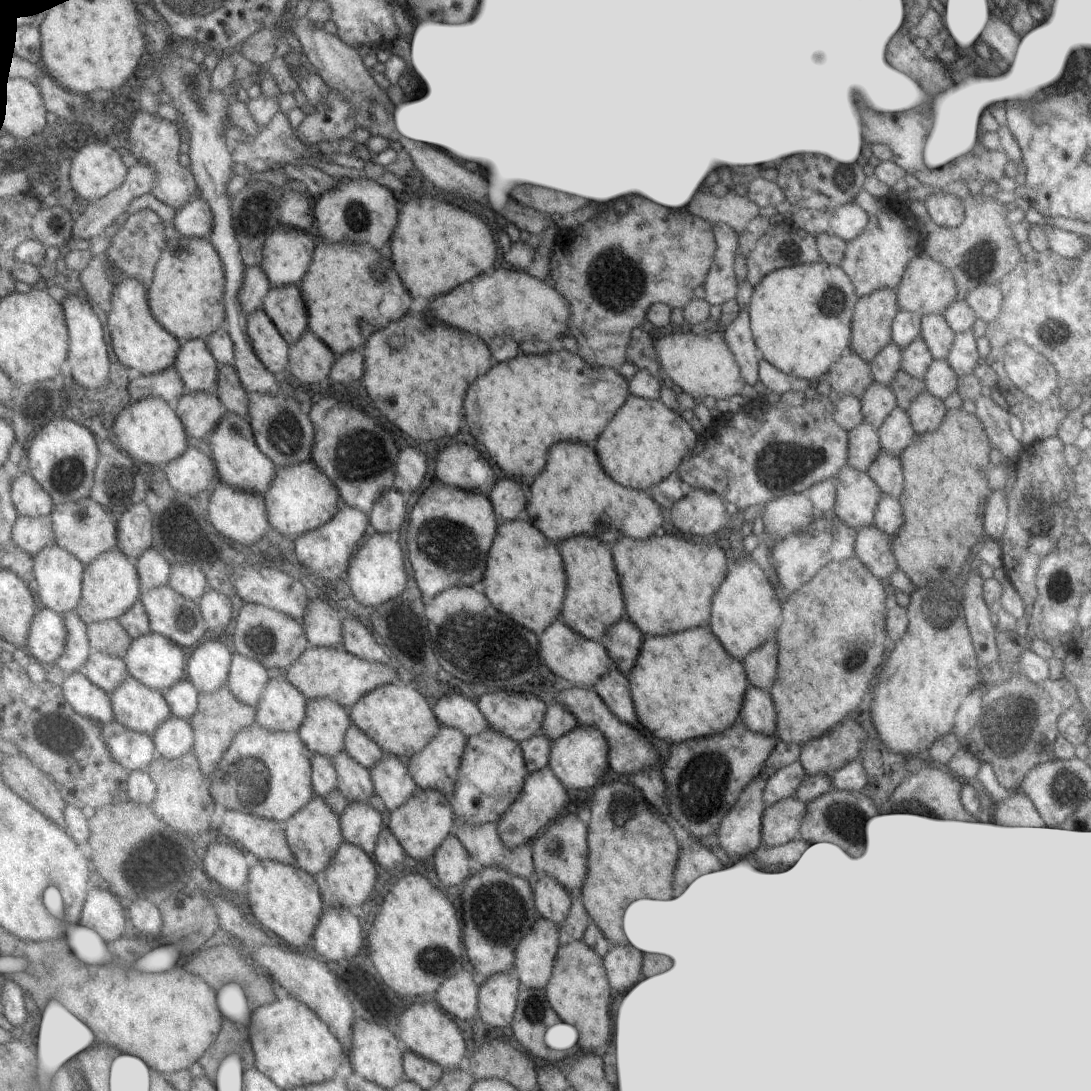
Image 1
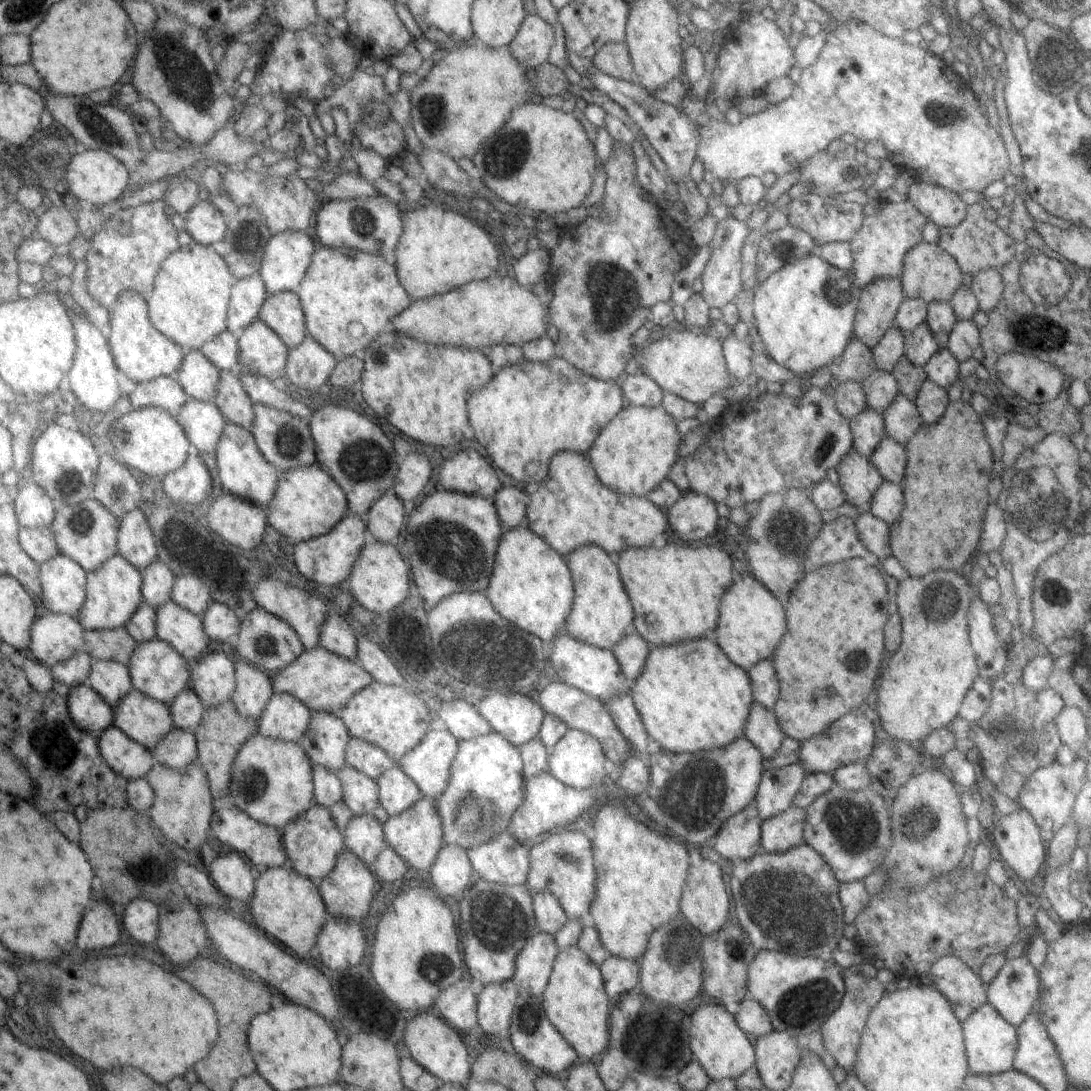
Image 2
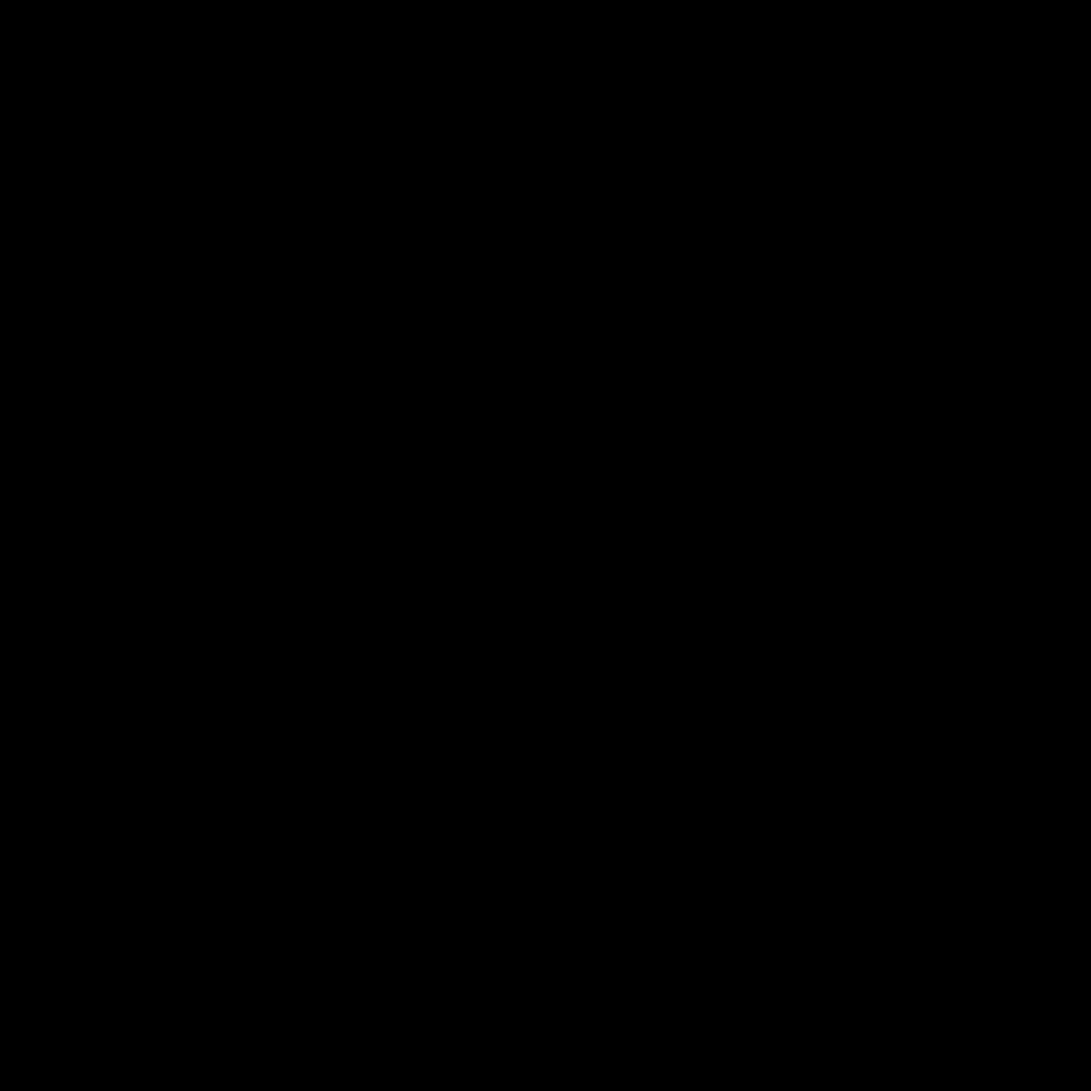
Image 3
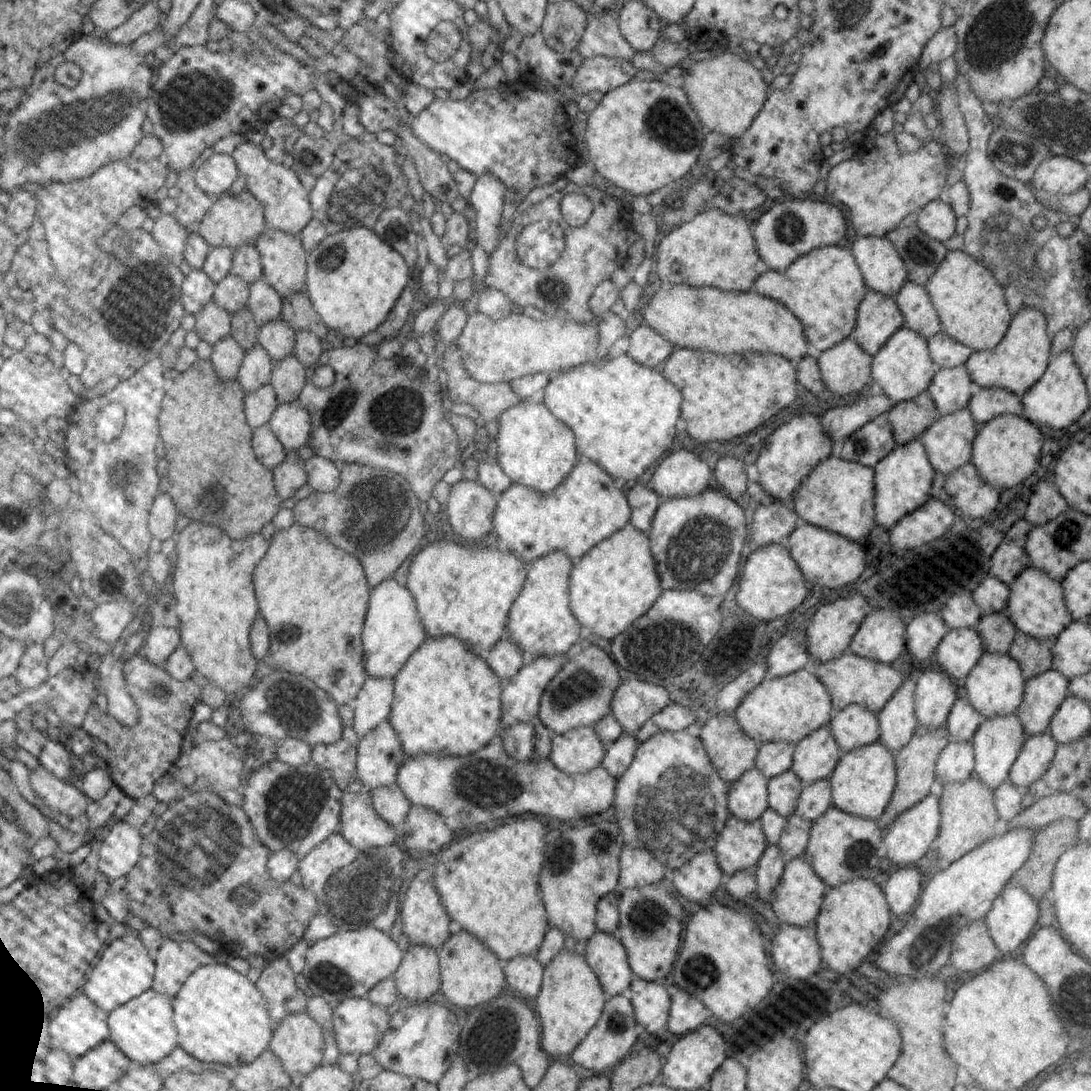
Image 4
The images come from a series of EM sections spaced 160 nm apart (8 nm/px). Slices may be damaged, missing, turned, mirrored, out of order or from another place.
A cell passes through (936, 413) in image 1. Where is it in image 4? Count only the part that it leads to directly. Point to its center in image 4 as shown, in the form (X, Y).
(226, 356)

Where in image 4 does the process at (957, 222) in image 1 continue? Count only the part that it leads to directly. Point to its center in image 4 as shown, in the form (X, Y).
(218, 172)

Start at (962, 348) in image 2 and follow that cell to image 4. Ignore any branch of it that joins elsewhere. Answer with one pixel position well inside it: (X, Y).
(198, 290)

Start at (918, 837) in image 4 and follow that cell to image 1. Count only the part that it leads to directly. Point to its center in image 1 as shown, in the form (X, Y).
(266, 840)

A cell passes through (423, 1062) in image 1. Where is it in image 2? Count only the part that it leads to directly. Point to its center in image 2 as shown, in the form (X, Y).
(416, 1079)

